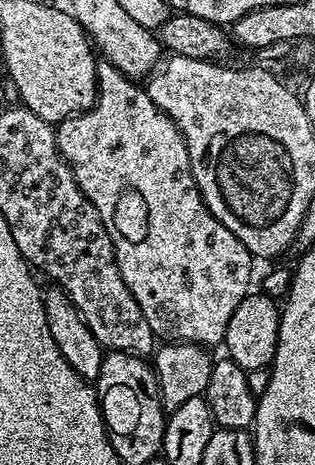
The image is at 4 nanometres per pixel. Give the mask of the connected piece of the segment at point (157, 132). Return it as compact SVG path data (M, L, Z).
M107 60L97 61L96 77L98 79L96 103L83 114L66 118L55 127L56 146L60 150L60 155L67 160L68 166L74 172L74 180L78 184L78 188L82 188L82 192L90 200L90 204L94 204L94 208L114 244L118 272L122 272L122 280L126 280L126 288L130 288L134 300L138 300L138 308L142 308L142 316L146 316L152 333L156 335L157 339L164 342L195 342L197 346L205 348L219 347L226 336L226 324L230 324L230 316L234 316L234 308L238 308L238 304L242 304L242 300L250 292L251 286L248 285L252 282L254 257L242 244L242 240L234 236L234 233L230 232L226 225L220 223L208 210L198 184L195 182L194 172L191 171L190 152L179 127L155 106L145 87L139 81L127 78L113 62Z

